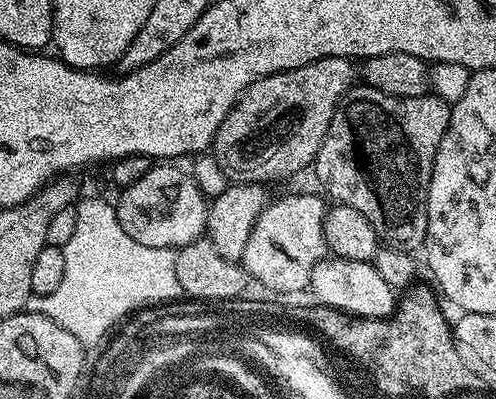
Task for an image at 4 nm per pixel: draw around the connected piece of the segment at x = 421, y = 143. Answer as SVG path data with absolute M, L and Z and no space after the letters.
M365 83L355 84L342 97L342 102L332 115L328 135L324 135L324 143L314 159L312 173L326 188L325 196L331 202L356 207L356 211L372 223L383 246L414 251L426 240L428 187L440 139L444 139L444 131L448 131L450 111L451 106L443 97L393 97Z

